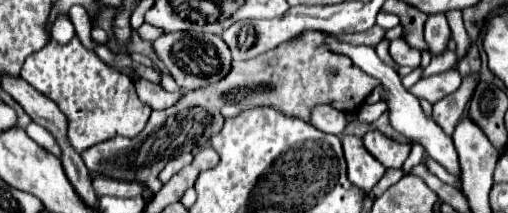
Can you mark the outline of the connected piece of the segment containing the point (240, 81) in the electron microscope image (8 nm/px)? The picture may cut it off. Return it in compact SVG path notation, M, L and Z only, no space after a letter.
M304 31L264 55L246 61L232 61L232 71L220 79L220 83L188 91L172 107L152 111L140 135L114 137L86 149L82 159L88 171L104 179L136 181L150 193L156 193L156 177L170 159L182 155L184 151L192 153L194 149L210 145L210 135L216 135L224 125L224 117L220 113L224 103L272 107L276 111L284 111L288 117L304 119L306 123L310 123L310 113L316 105L330 105L338 111L356 113L380 81L368 77L354 65L346 65L344 55L330 53L322 41L322 33Z

